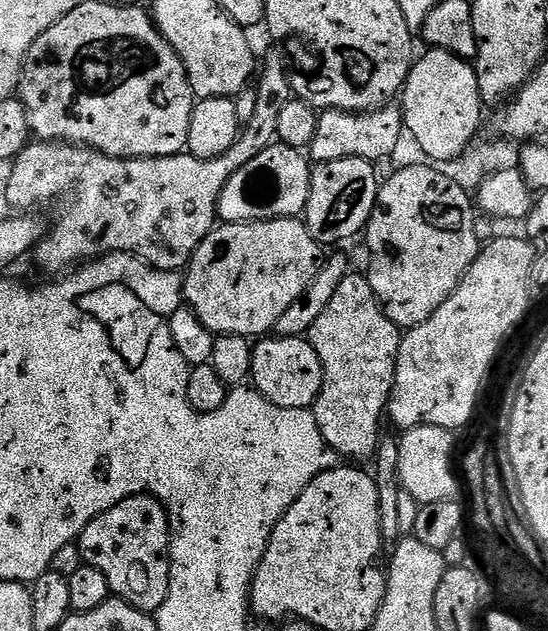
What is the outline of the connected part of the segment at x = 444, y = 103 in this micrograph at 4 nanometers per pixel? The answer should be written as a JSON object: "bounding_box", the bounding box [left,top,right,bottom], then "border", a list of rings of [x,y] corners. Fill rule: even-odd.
{"bounding_box":[400,50,482,162],"border":[[[427,50],[427,55],[411,66],[406,86],[400,92],[400,106],[405,130],[427,155],[427,160],[452,162],[466,155],[470,142],[482,127],[482,94],[478,75],[467,60],[447,51]]]}

